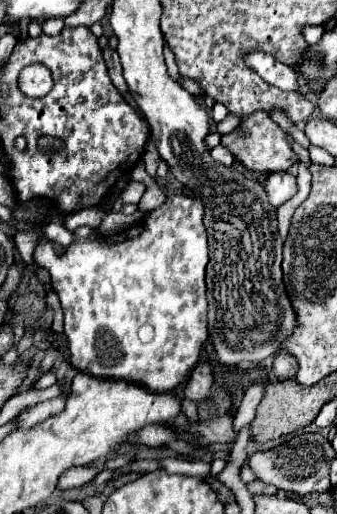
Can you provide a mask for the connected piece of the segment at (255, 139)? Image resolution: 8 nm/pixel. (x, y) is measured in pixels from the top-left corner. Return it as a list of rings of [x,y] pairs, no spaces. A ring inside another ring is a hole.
[[[255,111],[255,113],[251,113],[233,133],[223,135],[221,143],[249,171],[258,171],[261,173],[283,172],[287,171],[292,164],[297,163],[297,155],[287,145],[285,131],[271,119],[271,115],[267,111]],[[243,131],[249,131],[249,137],[241,137]]]

